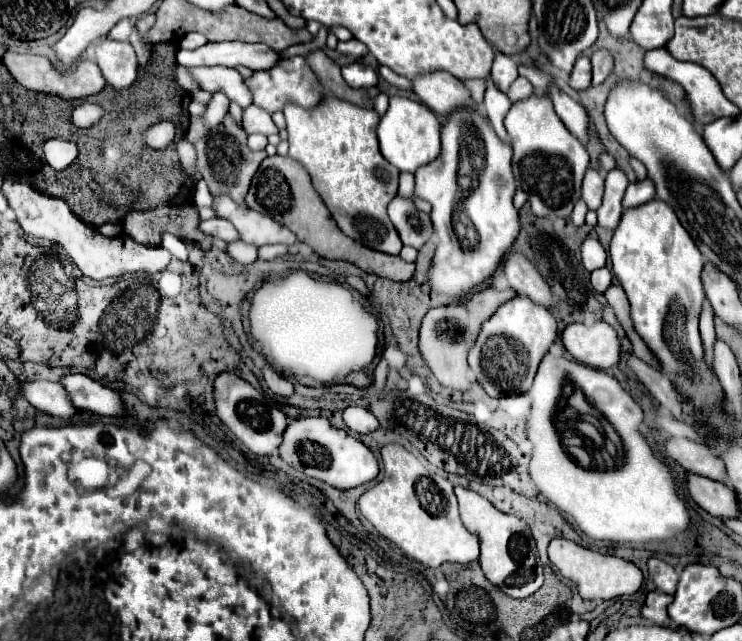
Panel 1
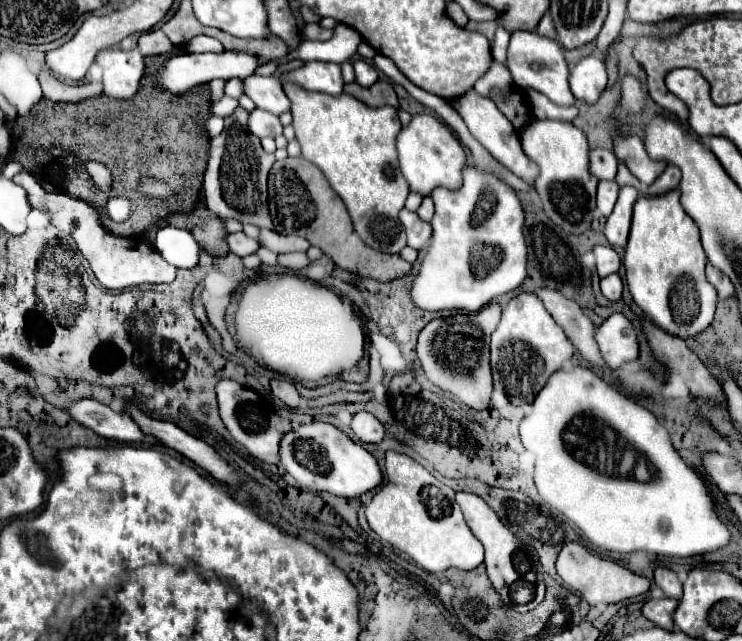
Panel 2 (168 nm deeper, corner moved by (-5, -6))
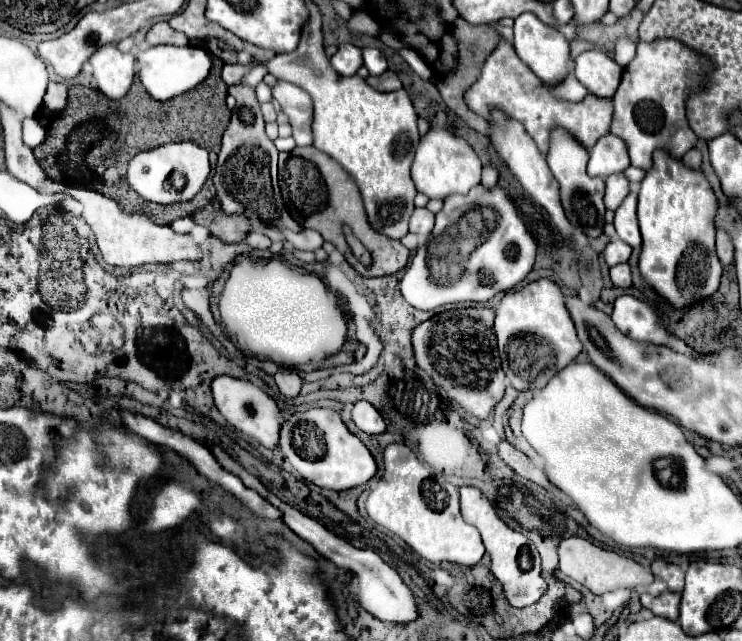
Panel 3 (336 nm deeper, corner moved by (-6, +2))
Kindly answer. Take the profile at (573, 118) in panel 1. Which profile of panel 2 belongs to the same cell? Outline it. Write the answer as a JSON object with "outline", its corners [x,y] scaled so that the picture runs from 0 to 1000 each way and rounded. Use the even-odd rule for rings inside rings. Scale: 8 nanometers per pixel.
{"outline":[[[694,47],[689,50],[689,66],[683,78],[683,103],[691,119],[691,128],[702,137],[718,137],[729,147],[735,147],[740,156],[745,156],[753,165],[770,165],[775,162],[775,153],[767,140],[764,128],[764,97],[759,84],[759,72],[751,62],[726,56],[724,50],[710,47]]]}

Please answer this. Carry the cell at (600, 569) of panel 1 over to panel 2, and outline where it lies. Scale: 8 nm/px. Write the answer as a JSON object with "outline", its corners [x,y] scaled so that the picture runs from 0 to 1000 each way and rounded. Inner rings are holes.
{"outline":[[[772,846],[772,849],[761,849],[759,858],[753,861],[751,871],[751,895],[759,902],[759,908],[778,920],[794,942],[821,942],[821,939],[837,939],[861,927],[869,927],[875,920],[875,905],[867,899],[853,895],[850,889],[823,877],[823,874],[813,874],[807,867],[799,867],[796,861],[791,861],[788,852]]]}

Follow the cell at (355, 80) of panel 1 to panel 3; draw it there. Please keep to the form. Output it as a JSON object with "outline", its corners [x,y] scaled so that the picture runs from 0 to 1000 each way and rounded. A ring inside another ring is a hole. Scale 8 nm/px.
{"outline":[[[488,75],[488,94],[501,119],[509,119],[520,109],[520,90],[507,75]]]}

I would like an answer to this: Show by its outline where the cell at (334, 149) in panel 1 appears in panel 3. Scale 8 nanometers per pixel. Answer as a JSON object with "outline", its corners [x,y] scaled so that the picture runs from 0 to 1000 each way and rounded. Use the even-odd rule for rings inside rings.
{"outline":[[[415,31],[412,41],[407,41],[404,69],[396,81],[388,84],[372,84],[367,94],[358,97],[361,112],[377,125],[396,128],[399,134],[410,137],[420,150],[420,209],[423,209],[423,228],[450,246],[480,284],[488,315],[496,334],[499,353],[531,374],[539,374],[550,365],[550,340],[558,328],[558,306],[561,293],[553,278],[553,256],[558,250],[558,225],[563,225],[566,209],[561,200],[561,175],[558,165],[547,147],[547,140],[534,144],[509,144],[499,137],[488,122],[472,119],[458,122],[442,100],[442,90],[437,84],[434,72],[434,31]]]}

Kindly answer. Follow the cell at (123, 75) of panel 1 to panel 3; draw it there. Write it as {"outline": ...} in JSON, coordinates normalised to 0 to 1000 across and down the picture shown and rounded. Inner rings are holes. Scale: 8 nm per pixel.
{"outline":[[[140,69],[124,84],[121,100],[137,147],[154,156],[170,150],[183,115],[183,87],[178,81],[164,81],[156,69]]]}

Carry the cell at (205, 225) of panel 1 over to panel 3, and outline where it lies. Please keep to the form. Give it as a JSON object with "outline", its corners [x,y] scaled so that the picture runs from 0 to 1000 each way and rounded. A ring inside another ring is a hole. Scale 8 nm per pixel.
{"outline":[[[334,362],[334,368],[329,371],[329,381],[334,381],[337,387],[345,387],[345,390],[358,390],[364,384],[364,371],[356,365],[348,365],[348,362]]]}

